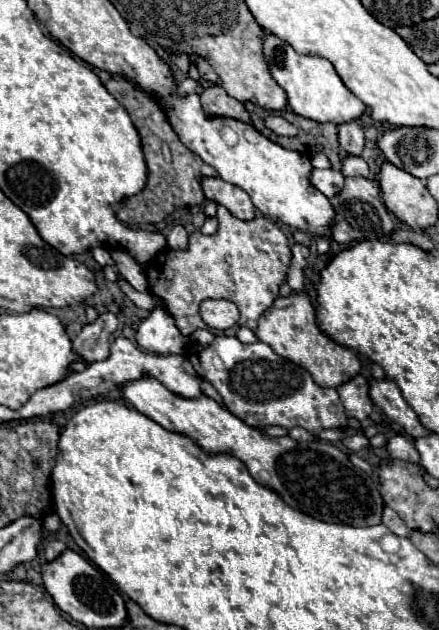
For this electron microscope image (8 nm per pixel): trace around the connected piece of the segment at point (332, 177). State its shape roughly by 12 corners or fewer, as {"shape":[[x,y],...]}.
{"shape":[[313,169],[311,183],[325,197],[337,195],[345,177],[335,169]]}

